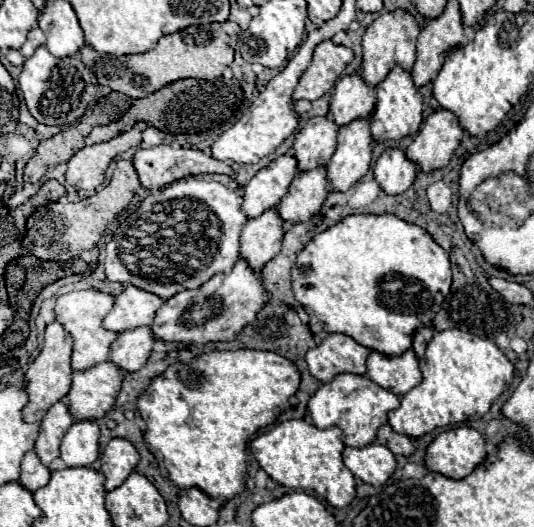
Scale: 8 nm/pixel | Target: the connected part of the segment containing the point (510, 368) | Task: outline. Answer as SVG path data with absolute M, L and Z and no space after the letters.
M458 328L434 332L420 370L424 376L422 382L402 396L400 408L388 414L388 424L410 438L424 436L436 428L482 418L514 376L514 364L492 340Z

